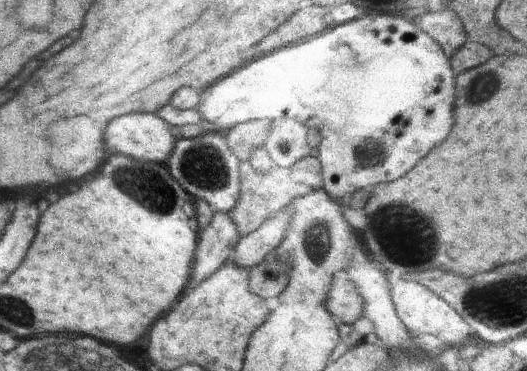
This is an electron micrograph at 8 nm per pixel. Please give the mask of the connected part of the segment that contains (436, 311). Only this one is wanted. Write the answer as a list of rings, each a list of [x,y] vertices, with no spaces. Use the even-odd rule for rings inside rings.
[[[400,280],[394,288],[392,288],[392,300],[398,312],[398,318],[404,322],[406,330],[412,336],[422,336],[422,334],[436,334],[436,338],[440,338],[446,344],[460,344],[466,336],[470,336],[468,332],[468,324],[460,318],[460,314],[442,298],[438,298],[438,294],[432,294],[432,290],[426,290],[426,286],[422,286],[420,282],[412,282],[412,280]]]

